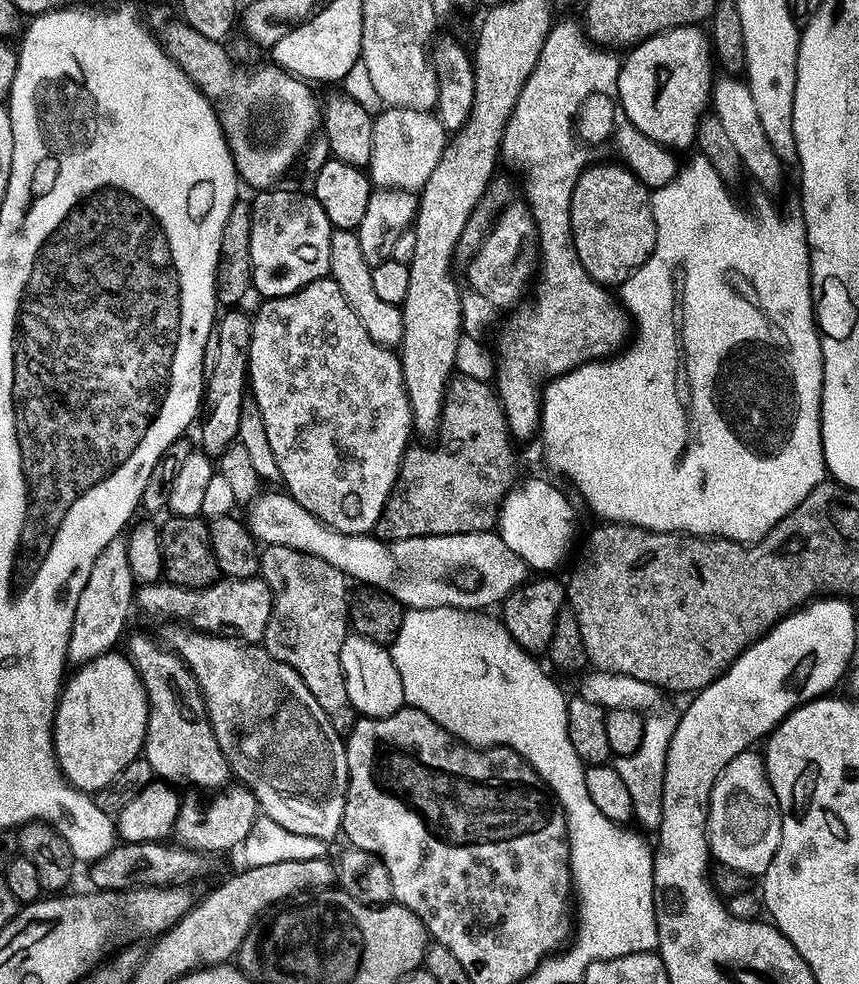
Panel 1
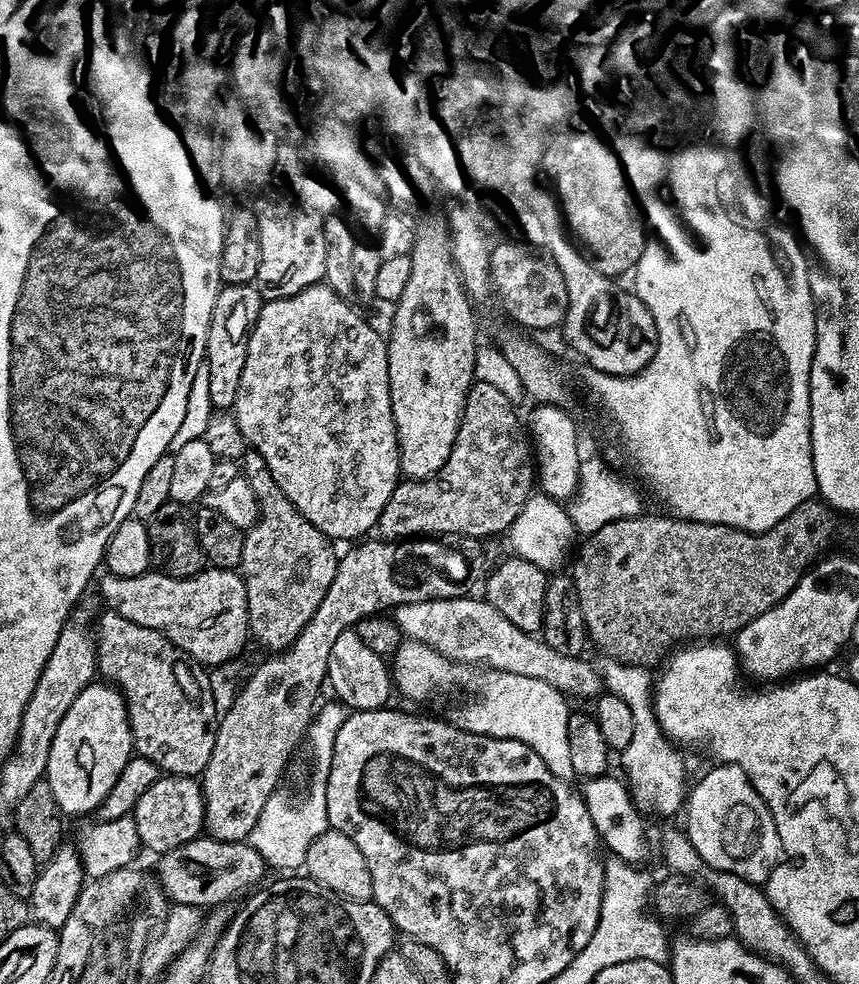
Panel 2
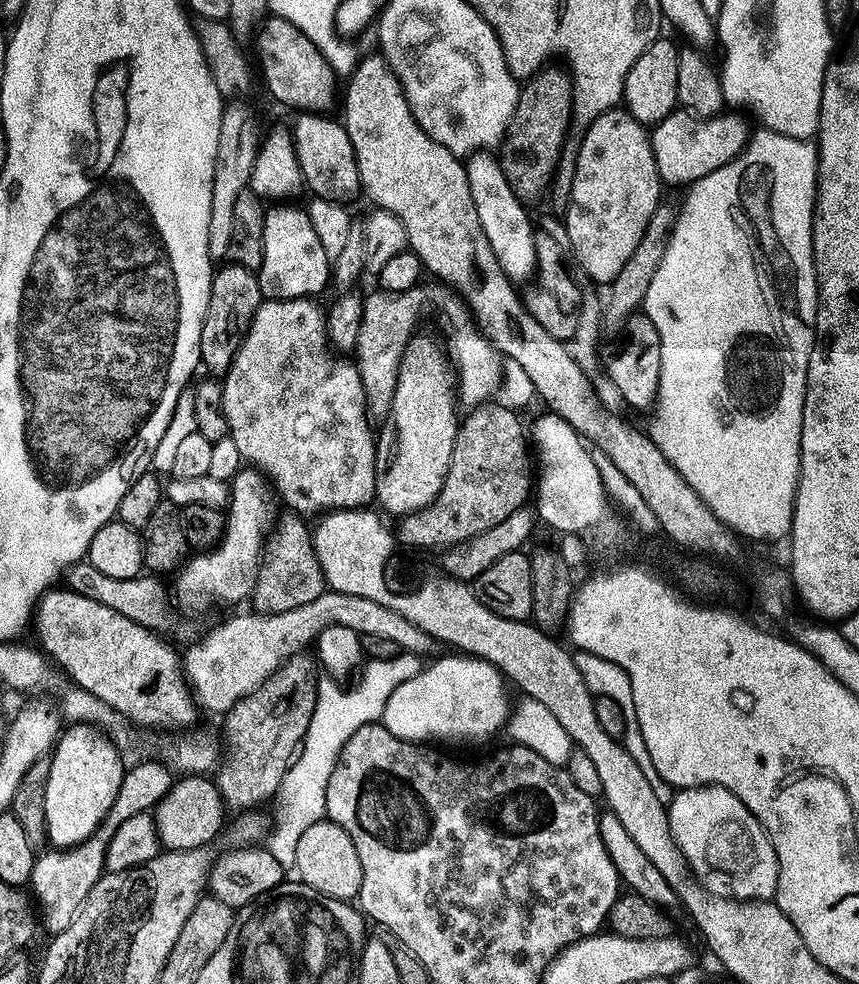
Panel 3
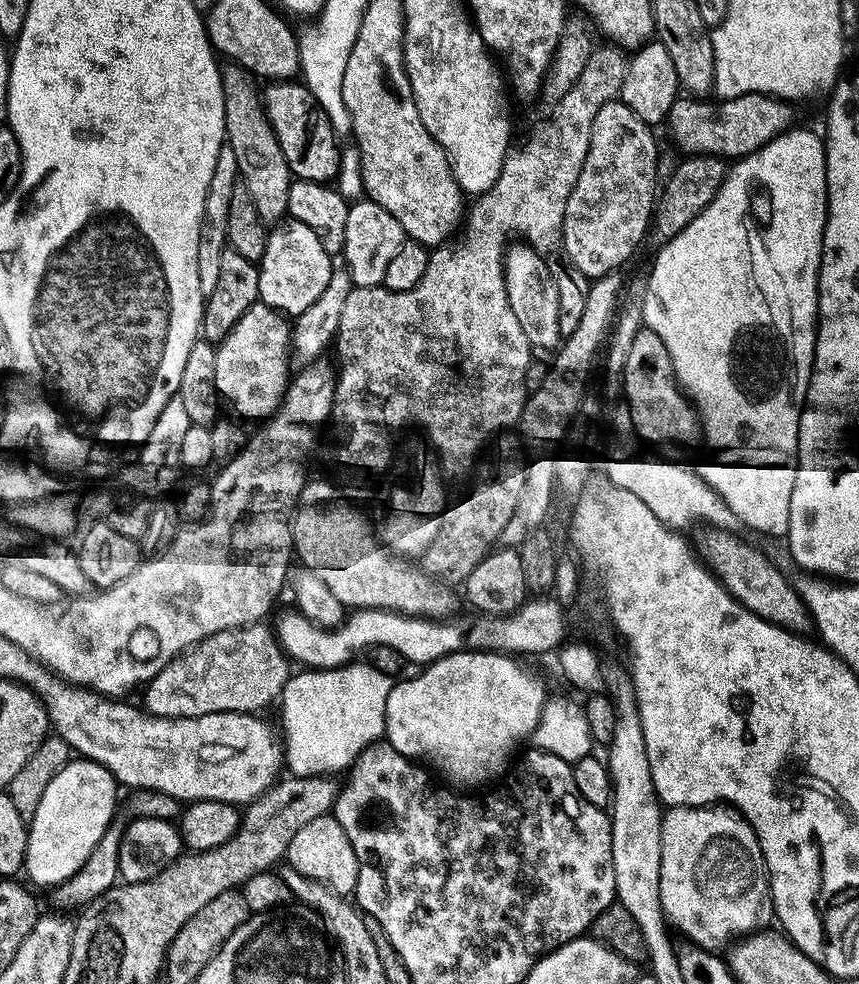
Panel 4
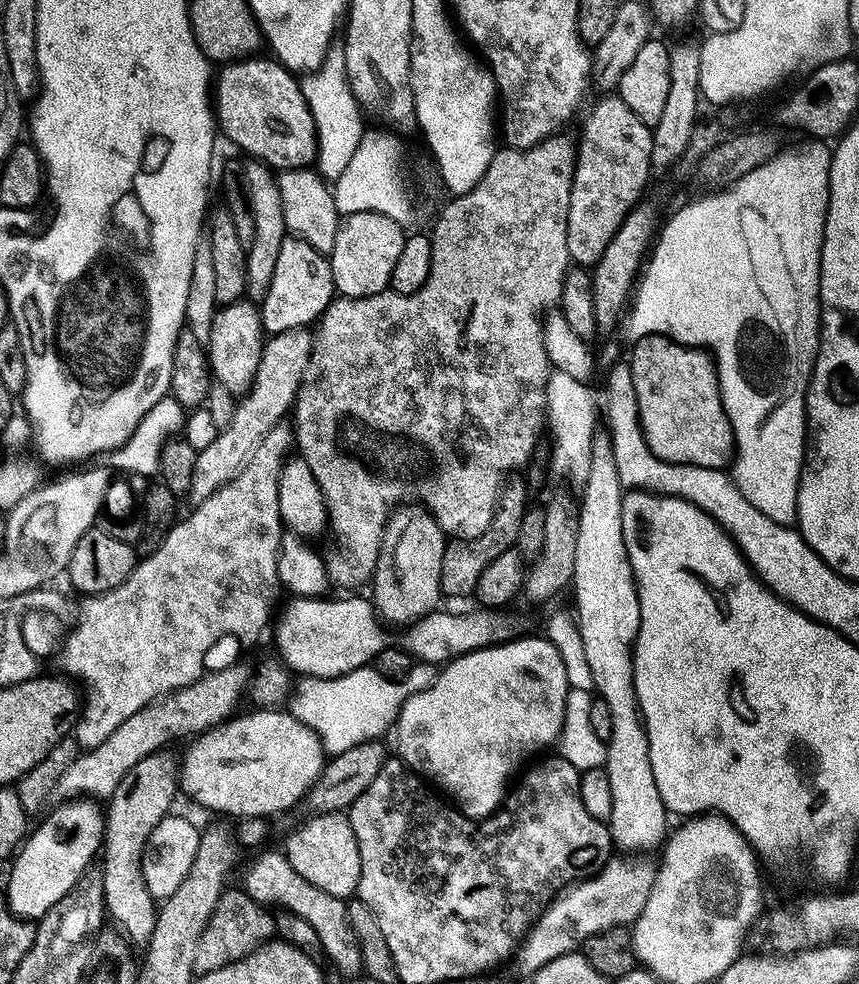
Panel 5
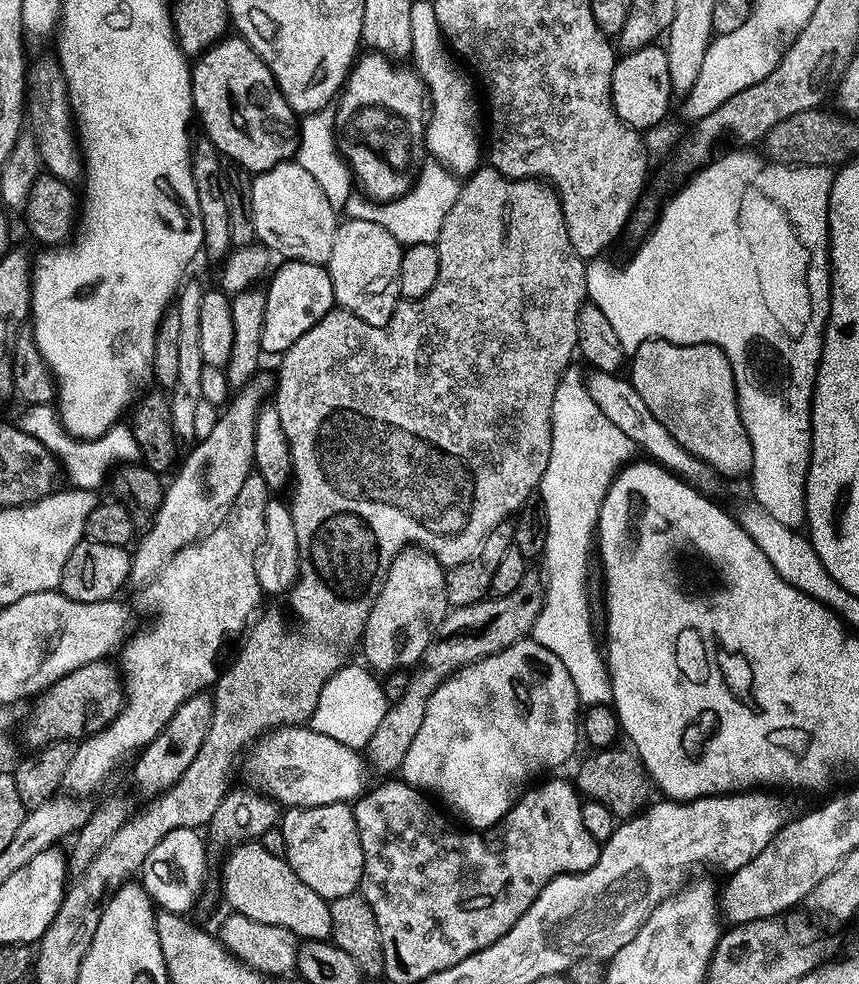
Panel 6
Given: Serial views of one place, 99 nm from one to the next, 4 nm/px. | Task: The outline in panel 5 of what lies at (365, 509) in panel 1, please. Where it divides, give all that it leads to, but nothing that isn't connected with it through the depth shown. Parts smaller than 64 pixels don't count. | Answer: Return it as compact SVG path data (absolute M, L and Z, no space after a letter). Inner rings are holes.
M241 298L234 304L223 305L210 326L206 344L208 366L215 383L226 386L233 394L243 394L254 382L260 355L264 350L266 333L260 322L260 308Z

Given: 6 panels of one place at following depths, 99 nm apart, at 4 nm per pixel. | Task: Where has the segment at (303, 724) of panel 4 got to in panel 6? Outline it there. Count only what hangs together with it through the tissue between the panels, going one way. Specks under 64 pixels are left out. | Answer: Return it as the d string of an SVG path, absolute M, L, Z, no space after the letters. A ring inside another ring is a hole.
M351 664L341 668L326 682L310 726L315 732L321 732L346 746L360 750L370 742L374 730L378 730L390 701L384 693L383 683L367 667L359 668L358 665Z

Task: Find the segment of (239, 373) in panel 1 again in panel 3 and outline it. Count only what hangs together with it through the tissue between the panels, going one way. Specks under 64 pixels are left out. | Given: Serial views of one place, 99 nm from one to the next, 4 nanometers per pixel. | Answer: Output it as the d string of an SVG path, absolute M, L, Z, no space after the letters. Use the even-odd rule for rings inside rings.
M228 262L215 269L210 286L210 302L206 306L206 314L202 322L202 338L200 339L200 364L208 367L213 377L223 377L238 354L242 342L252 325L252 319L260 309L260 277L255 272L242 266Z

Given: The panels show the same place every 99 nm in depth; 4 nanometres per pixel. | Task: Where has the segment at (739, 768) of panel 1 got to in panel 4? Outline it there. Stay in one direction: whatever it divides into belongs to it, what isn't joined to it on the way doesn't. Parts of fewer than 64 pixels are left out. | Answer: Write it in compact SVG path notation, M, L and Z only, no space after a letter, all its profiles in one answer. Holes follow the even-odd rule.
M668 808L660 821L660 849L660 909L667 923L688 939L685 941L719 953L737 938L773 923L764 855L754 830L735 808Z

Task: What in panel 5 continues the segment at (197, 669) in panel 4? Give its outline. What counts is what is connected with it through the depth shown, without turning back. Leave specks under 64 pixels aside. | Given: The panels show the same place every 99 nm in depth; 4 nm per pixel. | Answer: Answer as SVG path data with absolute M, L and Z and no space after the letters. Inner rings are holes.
M232 664L217 672L205 671L190 686L161 696L154 703L138 710L138 714L126 718L126 722L122 722L122 726L118 726L118 730L114 730L106 742L94 749L81 751L66 774L58 778L55 795L60 798L109 798L127 772L148 755L167 749L171 740L180 740L183 736L195 737L229 719L239 709L236 707L240 699L243 696L245 699L249 684L250 668L244 664Z

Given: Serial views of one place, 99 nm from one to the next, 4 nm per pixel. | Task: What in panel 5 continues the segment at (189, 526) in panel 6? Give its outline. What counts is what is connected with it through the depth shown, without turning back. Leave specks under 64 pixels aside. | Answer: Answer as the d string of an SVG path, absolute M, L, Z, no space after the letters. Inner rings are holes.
M308 328L277 332L265 339L254 382L239 397L230 426L217 431L214 442L210 442L206 450L197 453L193 484L188 492L193 505L200 504L210 498L210 494L230 483L252 457L262 438L266 438L273 426L285 419L287 412L289 415L290 409L295 405L302 378L306 374L306 366L310 362L313 339L313 333Z

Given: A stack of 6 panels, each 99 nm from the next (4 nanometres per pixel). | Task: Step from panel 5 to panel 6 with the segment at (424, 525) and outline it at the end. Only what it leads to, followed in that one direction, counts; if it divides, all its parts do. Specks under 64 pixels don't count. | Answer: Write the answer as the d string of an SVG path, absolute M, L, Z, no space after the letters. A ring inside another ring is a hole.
M423 546L403 548L394 558L364 627L362 649L368 659L367 667L373 673L387 674L419 665L426 646L436 639L436 631L449 611L448 578L444 565Z

